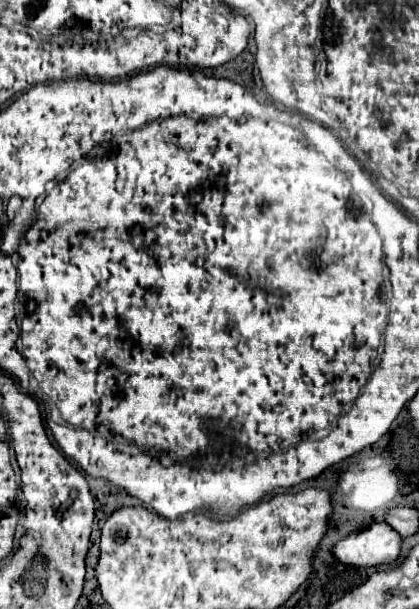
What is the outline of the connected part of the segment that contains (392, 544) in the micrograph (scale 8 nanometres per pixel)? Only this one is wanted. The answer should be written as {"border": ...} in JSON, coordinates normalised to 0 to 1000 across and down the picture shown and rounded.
{"border":[[[893,859],[859,875],[840,875],[797,895],[797,911],[826,928],[902,931],[931,928],[950,918],[959,901],[959,878],[921,859]]]}

